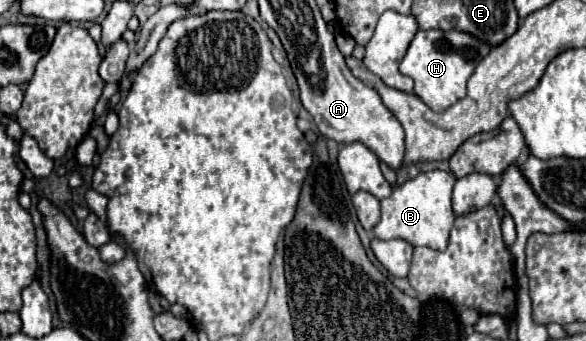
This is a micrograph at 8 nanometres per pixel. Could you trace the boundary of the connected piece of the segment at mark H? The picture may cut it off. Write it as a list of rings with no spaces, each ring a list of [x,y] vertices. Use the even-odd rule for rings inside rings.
[[[418,31],[400,63],[400,73],[412,77],[414,95],[432,111],[446,111],[466,95],[466,81],[474,67],[490,53],[490,47],[462,31]]]

